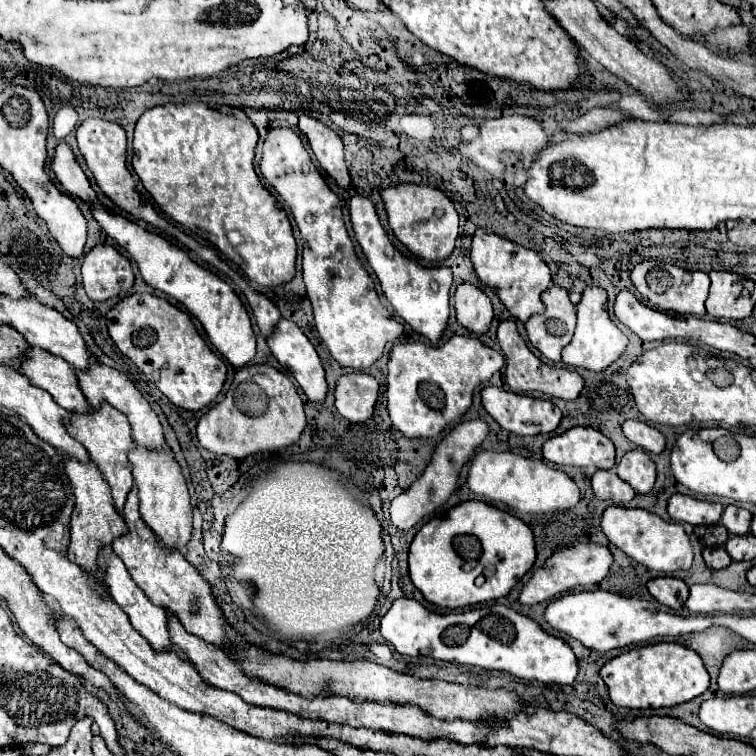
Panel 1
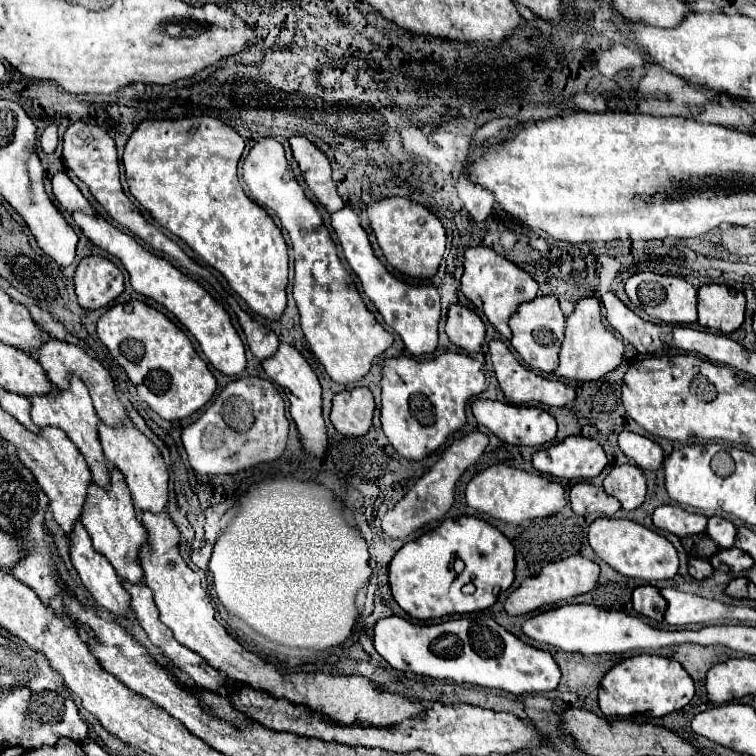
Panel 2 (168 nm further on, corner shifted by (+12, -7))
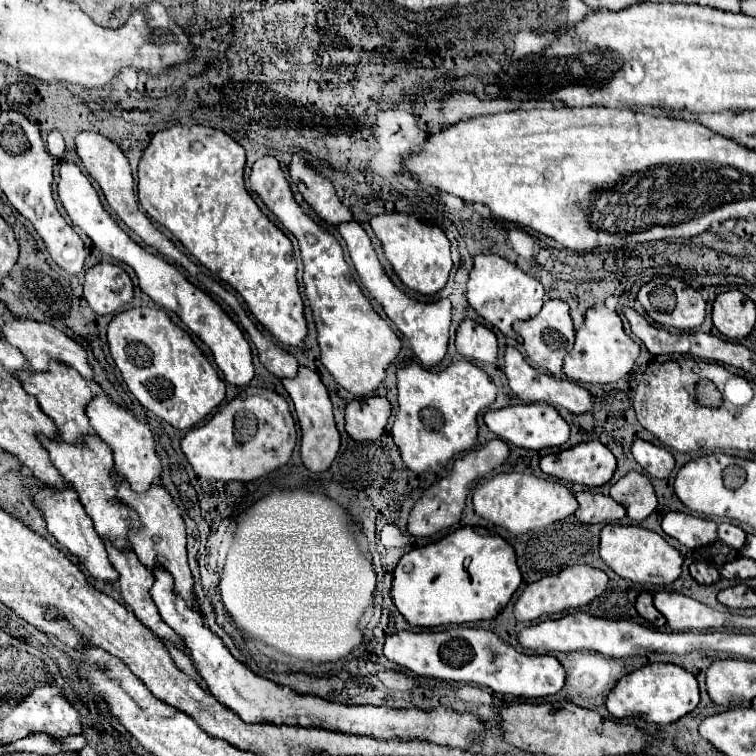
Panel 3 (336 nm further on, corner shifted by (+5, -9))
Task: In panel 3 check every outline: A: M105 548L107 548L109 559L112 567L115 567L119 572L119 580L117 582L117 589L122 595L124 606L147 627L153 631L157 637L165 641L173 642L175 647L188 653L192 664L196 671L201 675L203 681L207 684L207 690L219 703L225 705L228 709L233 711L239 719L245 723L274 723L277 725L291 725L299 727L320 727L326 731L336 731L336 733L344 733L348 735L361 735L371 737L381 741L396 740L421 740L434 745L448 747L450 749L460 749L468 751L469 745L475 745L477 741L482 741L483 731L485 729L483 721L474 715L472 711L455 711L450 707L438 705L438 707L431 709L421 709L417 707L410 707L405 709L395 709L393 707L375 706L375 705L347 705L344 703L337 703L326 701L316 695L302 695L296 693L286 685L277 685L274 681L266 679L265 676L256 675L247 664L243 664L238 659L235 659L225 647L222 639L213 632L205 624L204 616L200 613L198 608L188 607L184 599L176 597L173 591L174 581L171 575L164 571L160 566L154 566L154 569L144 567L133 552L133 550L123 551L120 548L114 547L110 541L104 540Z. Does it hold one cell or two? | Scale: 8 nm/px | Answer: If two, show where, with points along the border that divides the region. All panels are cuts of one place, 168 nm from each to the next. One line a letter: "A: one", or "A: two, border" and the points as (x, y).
A: two, border (152, 570), (153, 582), (149, 591), (152, 601), (161, 618), (182, 641), (186, 651)

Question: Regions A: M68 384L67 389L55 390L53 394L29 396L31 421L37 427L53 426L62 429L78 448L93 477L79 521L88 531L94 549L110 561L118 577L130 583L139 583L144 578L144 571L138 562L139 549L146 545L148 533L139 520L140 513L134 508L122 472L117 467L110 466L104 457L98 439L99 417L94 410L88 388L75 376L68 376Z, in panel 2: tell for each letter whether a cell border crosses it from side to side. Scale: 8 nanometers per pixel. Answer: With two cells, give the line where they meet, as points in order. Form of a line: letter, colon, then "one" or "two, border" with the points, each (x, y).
A: two, border (110, 466), (108, 468), (108, 484), (105, 487), (93, 481)

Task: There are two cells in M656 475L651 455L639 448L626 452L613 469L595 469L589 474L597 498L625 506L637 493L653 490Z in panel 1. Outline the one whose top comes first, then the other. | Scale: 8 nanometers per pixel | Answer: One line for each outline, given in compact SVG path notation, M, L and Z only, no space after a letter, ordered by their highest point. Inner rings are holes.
M637 448L626 452L614 469L636 493L646 494L653 490L657 470L651 455L643 449Z
M614 468L611 470L595 469L590 472L589 476L592 490L601 500L627 506L637 494L627 482L616 474Z

